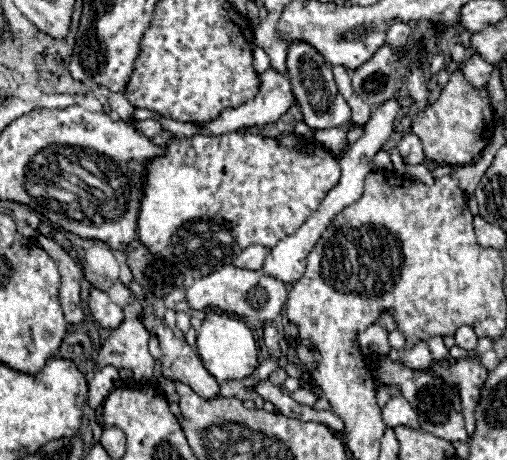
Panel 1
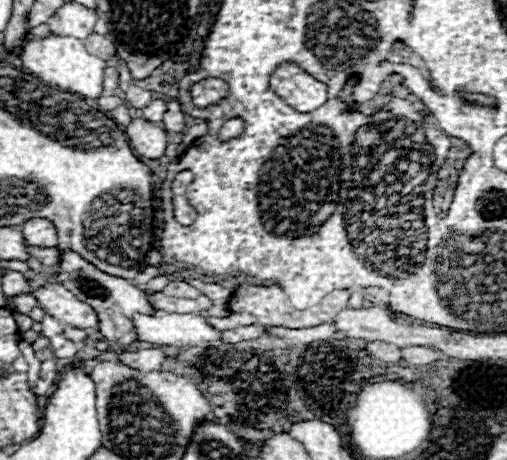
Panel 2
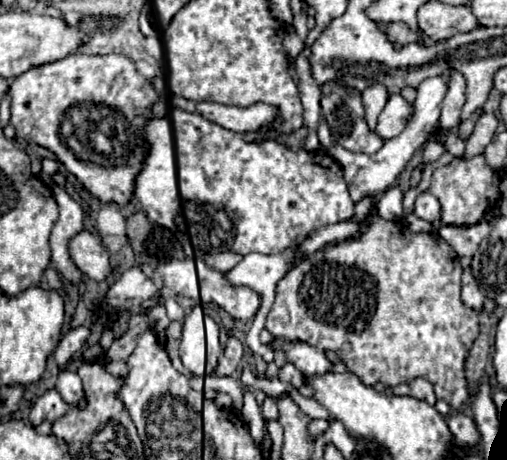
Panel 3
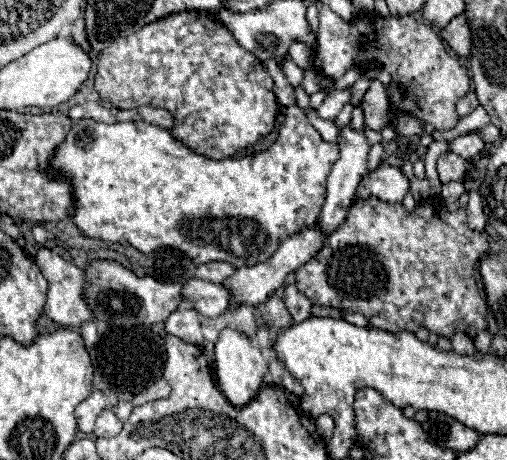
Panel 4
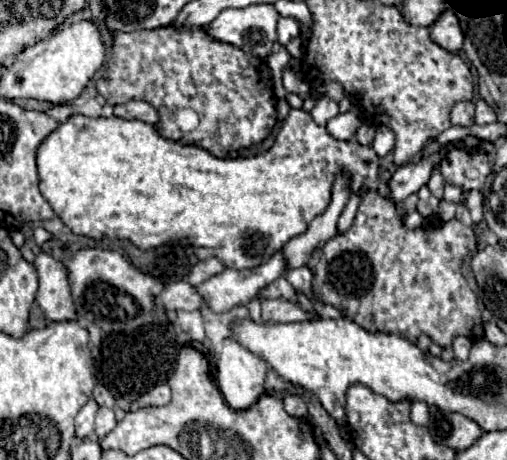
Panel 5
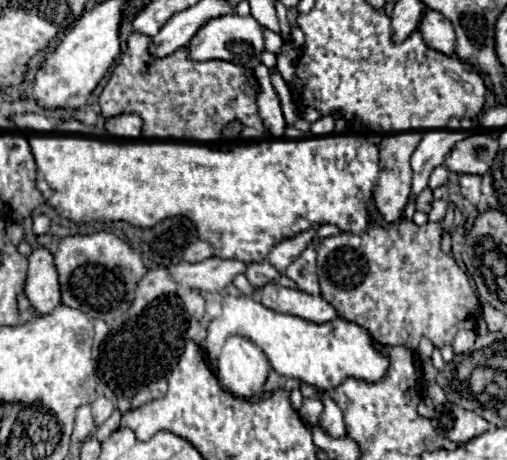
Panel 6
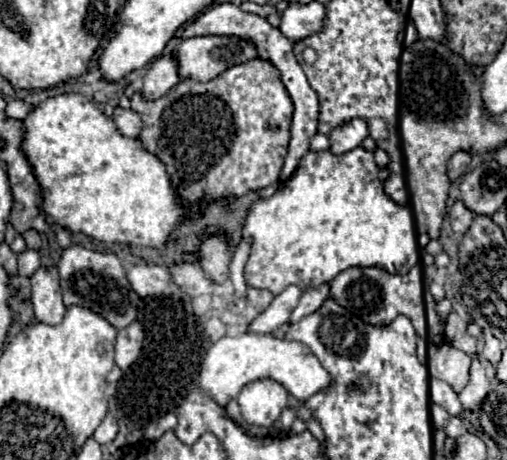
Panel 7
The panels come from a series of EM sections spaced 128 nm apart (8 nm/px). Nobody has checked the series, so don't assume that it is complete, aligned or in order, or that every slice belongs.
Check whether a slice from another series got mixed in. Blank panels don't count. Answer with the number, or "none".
2

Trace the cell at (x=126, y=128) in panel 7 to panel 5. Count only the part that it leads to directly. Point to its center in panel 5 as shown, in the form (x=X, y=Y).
(x=142, y=111)

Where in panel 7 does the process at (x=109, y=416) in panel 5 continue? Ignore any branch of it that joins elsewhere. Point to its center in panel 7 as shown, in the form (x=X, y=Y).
(x=105, y=434)

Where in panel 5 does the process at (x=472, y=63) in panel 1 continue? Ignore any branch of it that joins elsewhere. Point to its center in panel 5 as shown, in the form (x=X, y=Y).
(x=463, y=114)

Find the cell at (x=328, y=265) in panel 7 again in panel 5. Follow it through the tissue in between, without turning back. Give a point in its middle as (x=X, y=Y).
(x=107, y=177)

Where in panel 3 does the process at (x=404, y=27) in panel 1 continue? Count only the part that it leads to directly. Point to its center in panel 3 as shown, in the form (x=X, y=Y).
(x=369, y=175)

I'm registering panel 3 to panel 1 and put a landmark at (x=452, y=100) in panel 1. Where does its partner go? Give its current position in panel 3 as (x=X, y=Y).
(x=473, y=160)

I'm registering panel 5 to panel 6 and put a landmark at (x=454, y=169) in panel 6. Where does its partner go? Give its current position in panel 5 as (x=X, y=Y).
(x=454, y=184)

